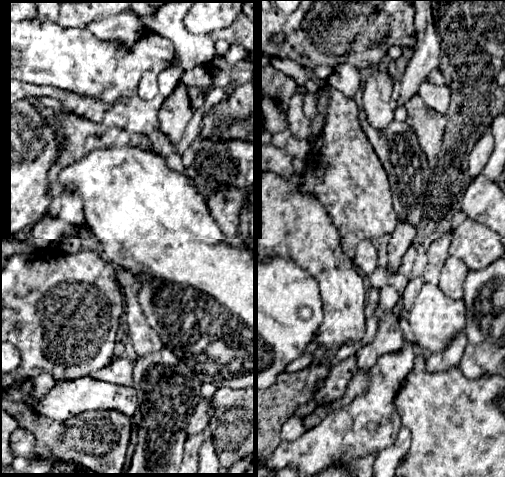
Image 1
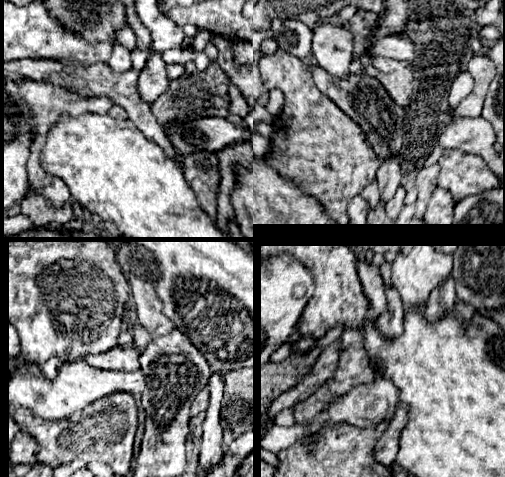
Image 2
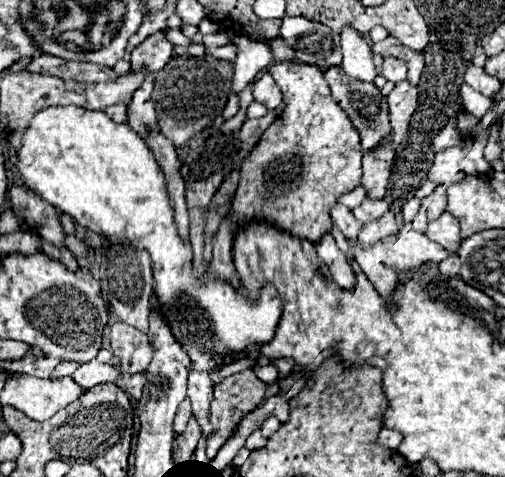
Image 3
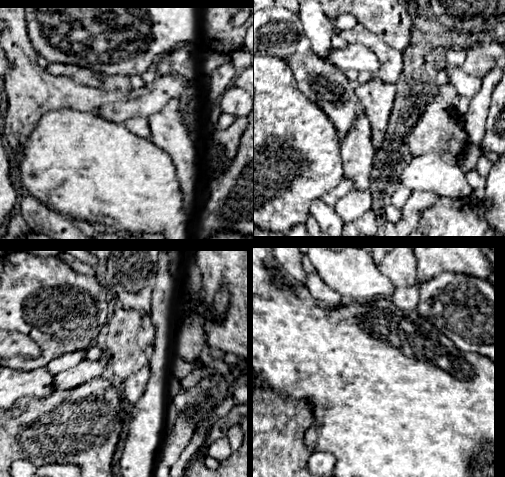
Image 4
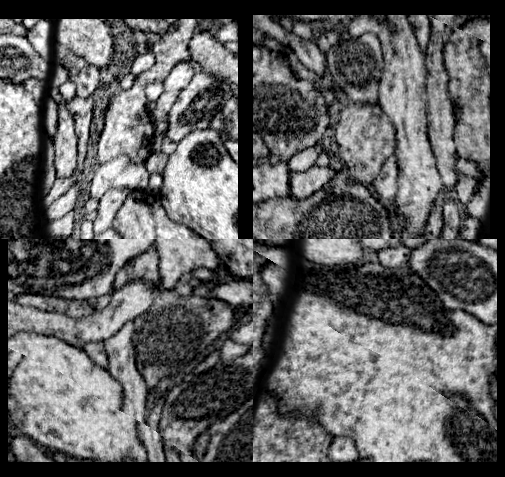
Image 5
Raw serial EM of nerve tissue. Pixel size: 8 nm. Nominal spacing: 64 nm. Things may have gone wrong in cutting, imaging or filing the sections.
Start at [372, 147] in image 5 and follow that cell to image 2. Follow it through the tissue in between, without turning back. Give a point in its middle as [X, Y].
[142, 338]

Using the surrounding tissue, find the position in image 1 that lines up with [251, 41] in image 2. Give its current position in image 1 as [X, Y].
[287, 64]

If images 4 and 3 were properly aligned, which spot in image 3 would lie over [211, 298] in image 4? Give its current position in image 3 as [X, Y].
[256, 314]

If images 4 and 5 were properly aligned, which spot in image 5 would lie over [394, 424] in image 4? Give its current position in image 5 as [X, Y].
[397, 403]

